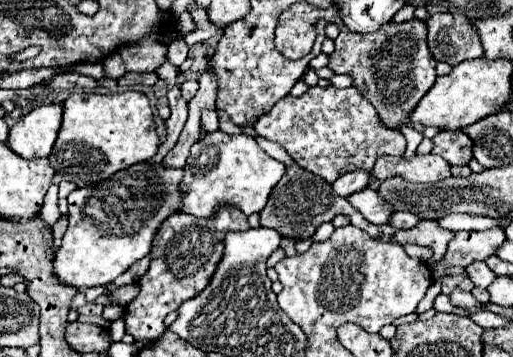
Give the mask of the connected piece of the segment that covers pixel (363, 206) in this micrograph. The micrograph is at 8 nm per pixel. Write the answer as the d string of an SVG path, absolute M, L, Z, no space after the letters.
M365 188L361 192L355 192L347 198L371 224L389 224L389 218L393 214L393 208L389 206L389 202L381 200L381 196L371 190Z

